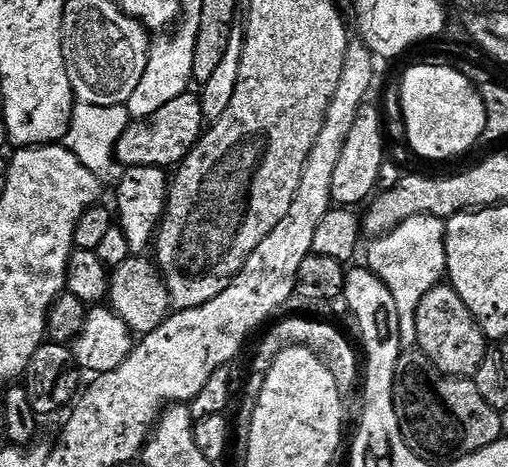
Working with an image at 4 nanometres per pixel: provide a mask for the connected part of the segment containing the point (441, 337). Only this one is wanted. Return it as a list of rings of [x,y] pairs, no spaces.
[[[441,283],[429,290],[414,312],[414,318],[416,339],[439,374],[446,378],[471,378],[478,371],[490,341],[453,286]]]

